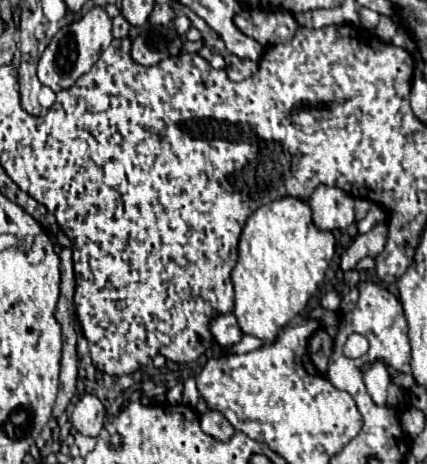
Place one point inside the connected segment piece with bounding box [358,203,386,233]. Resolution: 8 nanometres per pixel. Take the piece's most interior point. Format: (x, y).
(376, 214)

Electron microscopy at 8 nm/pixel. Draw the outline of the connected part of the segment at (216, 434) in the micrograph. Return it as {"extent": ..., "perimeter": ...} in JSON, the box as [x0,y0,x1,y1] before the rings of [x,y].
{"extent":[202,411,234,439],"perimeter":[[[208,411],[206,415],[202,415],[202,431],[206,431],[208,435],[212,435],[214,439],[230,439],[230,435],[234,435],[234,427],[228,423],[228,419],[220,413],[220,411]]]}

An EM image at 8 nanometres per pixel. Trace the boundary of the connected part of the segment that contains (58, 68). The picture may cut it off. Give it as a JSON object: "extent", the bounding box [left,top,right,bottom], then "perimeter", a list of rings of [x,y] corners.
{"extent":[38,7,112,93],"perimeter":[[[92,7],[80,21],[70,23],[68,27],[62,27],[54,39],[50,41],[50,45],[46,47],[46,51],[40,57],[38,63],[38,79],[42,85],[50,87],[54,93],[62,91],[62,89],[70,89],[78,77],[82,77],[84,73],[88,73],[92,69],[92,65],[98,61],[98,57],[102,55],[102,51],[112,43],[112,21],[106,15],[106,11],[102,7]]]}

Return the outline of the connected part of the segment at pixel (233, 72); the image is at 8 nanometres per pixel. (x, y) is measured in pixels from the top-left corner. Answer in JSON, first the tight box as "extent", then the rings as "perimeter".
{"extent":[226,59,258,81],"perimeter":[[[238,59],[226,67],[226,73],[232,81],[242,81],[242,79],[250,77],[254,71],[258,71],[258,65],[248,59]]]}

